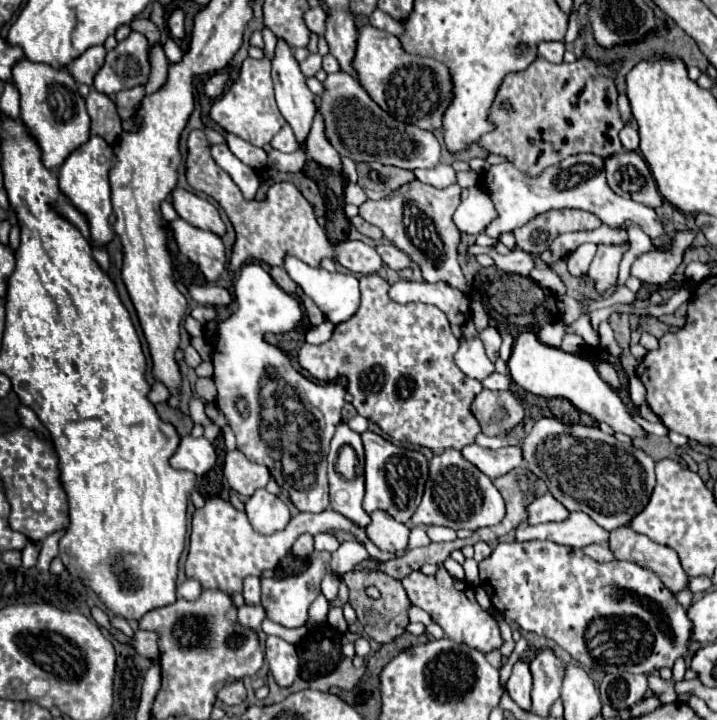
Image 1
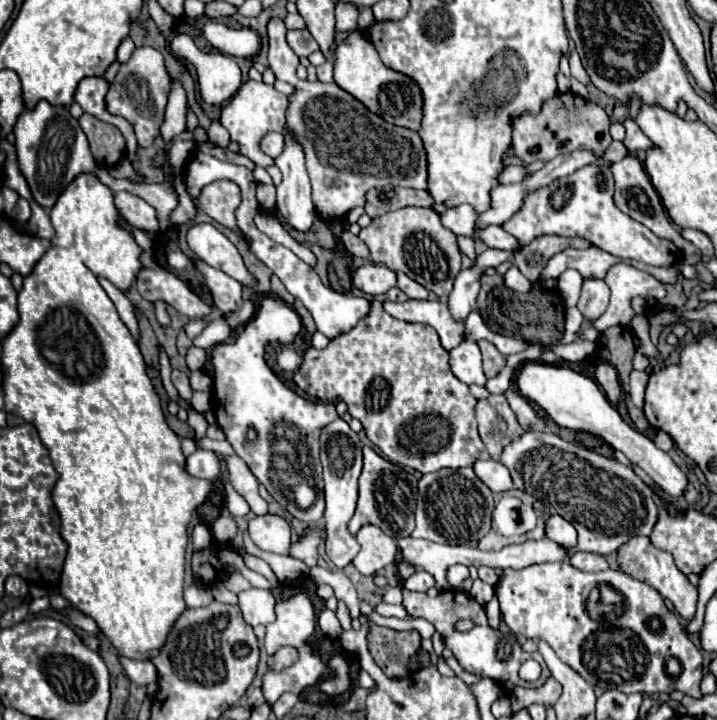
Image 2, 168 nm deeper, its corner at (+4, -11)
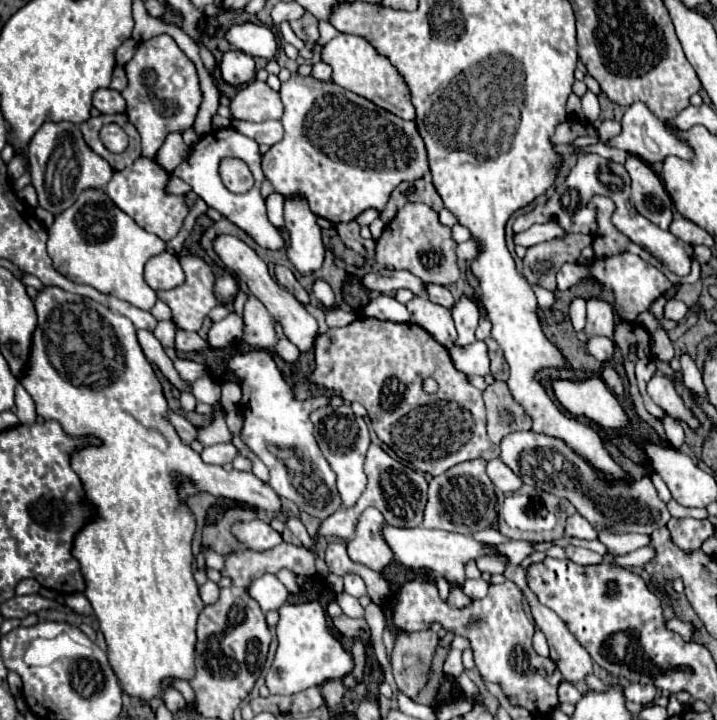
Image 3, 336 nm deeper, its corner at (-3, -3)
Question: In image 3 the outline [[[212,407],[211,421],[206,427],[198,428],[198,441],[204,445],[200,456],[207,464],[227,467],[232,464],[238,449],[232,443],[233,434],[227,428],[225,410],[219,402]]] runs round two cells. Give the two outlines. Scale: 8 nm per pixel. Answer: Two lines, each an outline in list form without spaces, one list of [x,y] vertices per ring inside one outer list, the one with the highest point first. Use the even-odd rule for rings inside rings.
[[[219,402],[212,405],[212,407],[213,411],[210,414],[211,421],[206,427],[198,428],[198,441],[204,446],[207,443],[220,444],[232,442],[233,434],[227,428],[228,426],[225,421],[227,414],[225,410],[223,410]]]
[[[232,442],[220,444],[207,443],[200,456],[207,464],[227,467],[232,464],[233,458],[238,454],[237,450]]]

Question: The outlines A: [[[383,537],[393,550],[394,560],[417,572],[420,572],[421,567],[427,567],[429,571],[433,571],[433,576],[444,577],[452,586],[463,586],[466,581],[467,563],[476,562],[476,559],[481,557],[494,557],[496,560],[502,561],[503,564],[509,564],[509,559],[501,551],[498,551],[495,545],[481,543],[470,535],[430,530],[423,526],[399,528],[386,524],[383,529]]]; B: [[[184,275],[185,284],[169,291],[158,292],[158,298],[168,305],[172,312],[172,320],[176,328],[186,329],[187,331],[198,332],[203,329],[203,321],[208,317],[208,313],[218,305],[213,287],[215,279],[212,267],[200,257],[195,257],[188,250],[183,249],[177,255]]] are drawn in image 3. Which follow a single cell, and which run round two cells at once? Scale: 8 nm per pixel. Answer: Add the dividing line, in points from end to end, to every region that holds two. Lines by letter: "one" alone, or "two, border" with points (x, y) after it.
A: one
B: one

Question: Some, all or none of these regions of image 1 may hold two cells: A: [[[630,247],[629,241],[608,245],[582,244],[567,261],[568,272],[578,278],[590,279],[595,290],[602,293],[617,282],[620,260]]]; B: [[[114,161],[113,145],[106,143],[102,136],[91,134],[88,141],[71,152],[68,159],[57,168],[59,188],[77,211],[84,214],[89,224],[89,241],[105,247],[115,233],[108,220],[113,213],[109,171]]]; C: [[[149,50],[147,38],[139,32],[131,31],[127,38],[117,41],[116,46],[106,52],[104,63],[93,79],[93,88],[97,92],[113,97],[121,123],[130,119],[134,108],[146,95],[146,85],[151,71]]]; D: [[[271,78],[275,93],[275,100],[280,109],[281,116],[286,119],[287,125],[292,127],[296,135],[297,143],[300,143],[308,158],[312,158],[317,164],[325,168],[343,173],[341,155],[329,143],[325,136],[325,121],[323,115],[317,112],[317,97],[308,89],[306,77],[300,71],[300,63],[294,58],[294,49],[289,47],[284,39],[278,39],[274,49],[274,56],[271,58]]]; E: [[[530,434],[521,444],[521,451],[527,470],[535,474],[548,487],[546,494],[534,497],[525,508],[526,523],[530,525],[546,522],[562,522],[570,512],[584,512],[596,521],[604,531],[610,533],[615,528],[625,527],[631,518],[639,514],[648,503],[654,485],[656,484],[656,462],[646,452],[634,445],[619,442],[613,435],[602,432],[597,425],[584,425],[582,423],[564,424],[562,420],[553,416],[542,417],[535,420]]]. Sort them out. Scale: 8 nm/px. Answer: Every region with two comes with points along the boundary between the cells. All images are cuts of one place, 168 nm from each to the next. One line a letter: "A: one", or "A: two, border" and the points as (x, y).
A: two, border (597, 245), (589, 263), (586, 277)
B: one
C: two, border (146, 84), (138, 83), (132, 87), (120, 90), (113, 97)
D: two, border (317, 112), (313, 116), (311, 126), (304, 140), (304, 146)
E: two, border (548, 491), (559, 501), (570, 511)

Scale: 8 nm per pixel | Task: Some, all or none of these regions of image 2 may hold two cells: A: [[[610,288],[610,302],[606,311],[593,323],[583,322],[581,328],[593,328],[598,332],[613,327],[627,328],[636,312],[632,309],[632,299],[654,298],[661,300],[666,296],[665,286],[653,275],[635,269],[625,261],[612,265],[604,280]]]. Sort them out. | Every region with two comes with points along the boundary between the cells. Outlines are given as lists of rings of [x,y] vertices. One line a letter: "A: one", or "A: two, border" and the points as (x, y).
A: one

